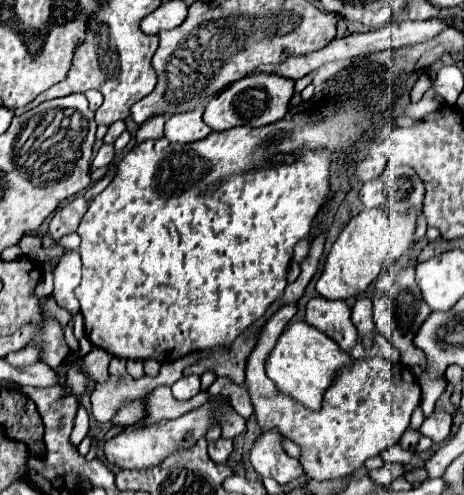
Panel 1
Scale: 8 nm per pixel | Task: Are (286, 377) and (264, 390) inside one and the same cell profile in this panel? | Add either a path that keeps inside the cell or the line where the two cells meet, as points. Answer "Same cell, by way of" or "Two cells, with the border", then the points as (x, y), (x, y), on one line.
Two cells, with the border (271, 355), (267, 358), (267, 362), (265, 362), (267, 376), (273, 381), (275, 388), (282, 395), (290, 396), (290, 399), (296, 400), (298, 403)

